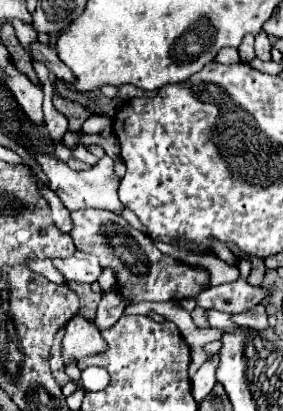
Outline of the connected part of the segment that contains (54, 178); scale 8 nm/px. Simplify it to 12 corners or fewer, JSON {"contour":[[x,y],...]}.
{"contour":[[28,152],[68,210],[120,212],[120,178],[103,156],[76,172],[50,154]]}

